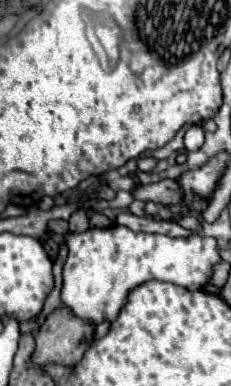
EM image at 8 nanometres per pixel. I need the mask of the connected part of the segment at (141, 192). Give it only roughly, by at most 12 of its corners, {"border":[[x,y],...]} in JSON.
{"border":[[173,179],[137,185],[131,195],[141,201],[179,203],[181,191]]}

